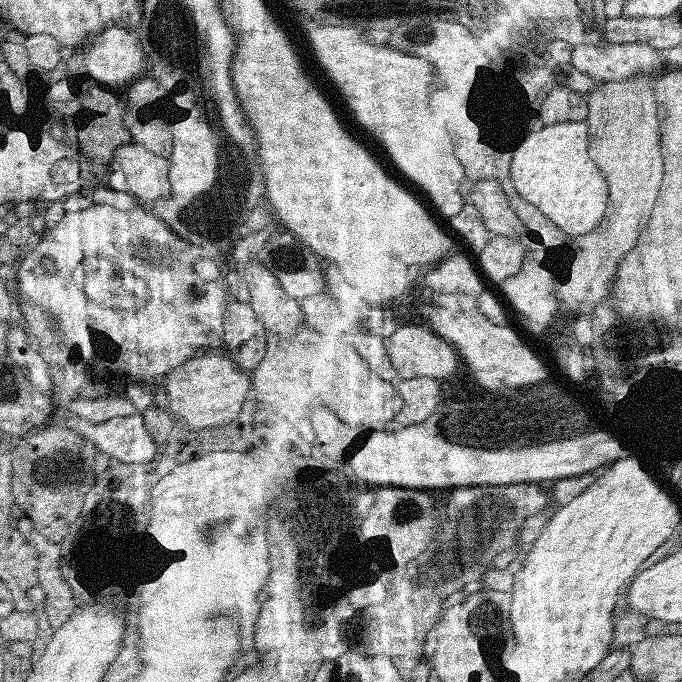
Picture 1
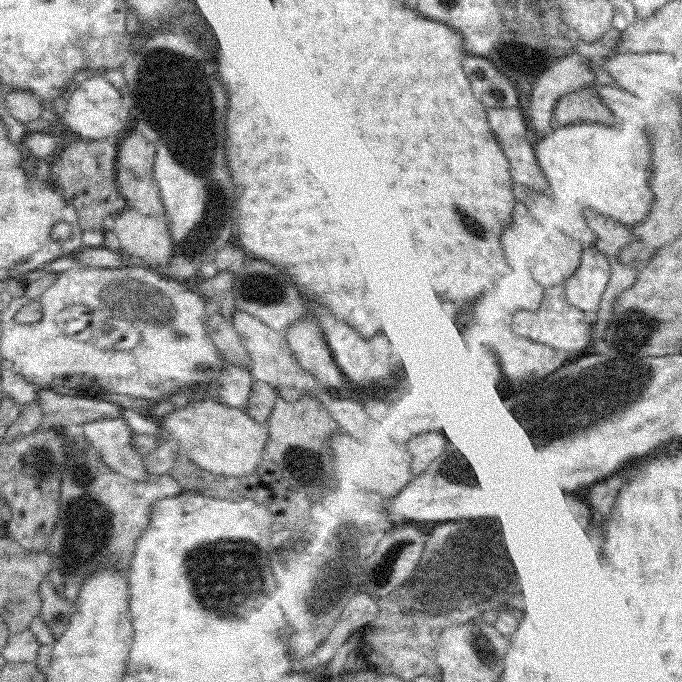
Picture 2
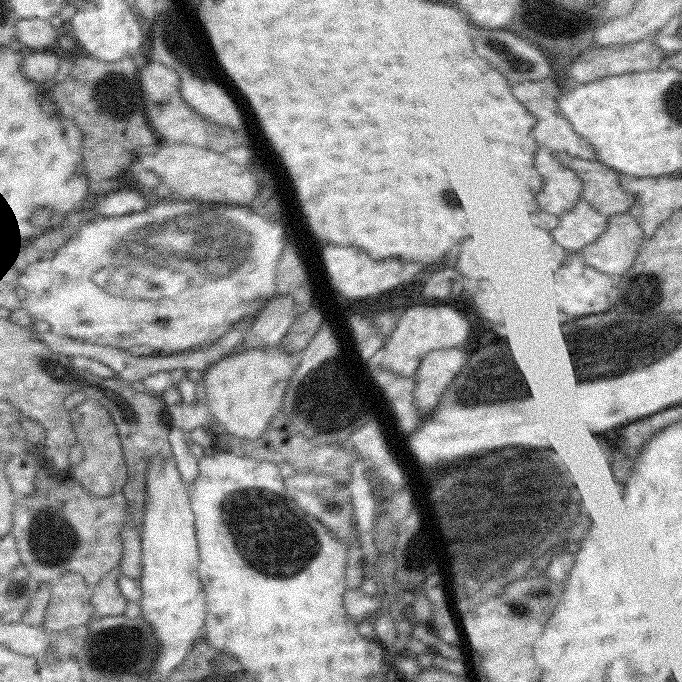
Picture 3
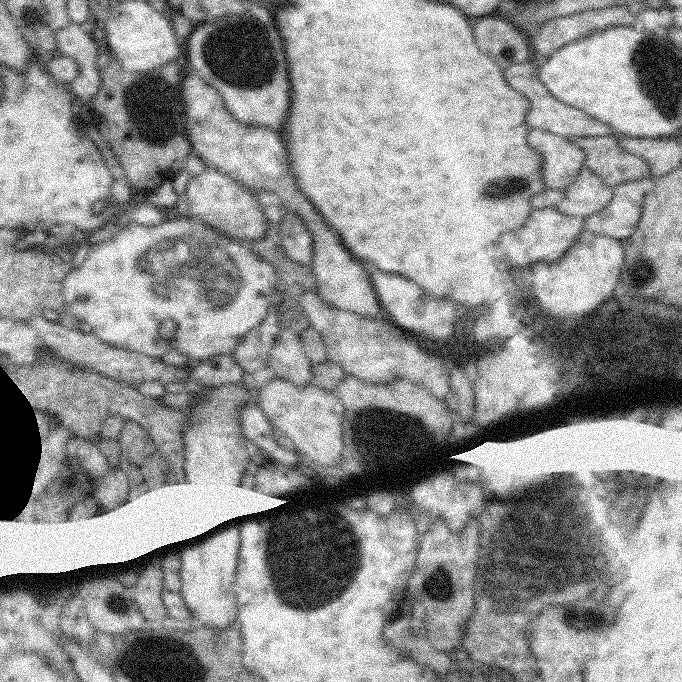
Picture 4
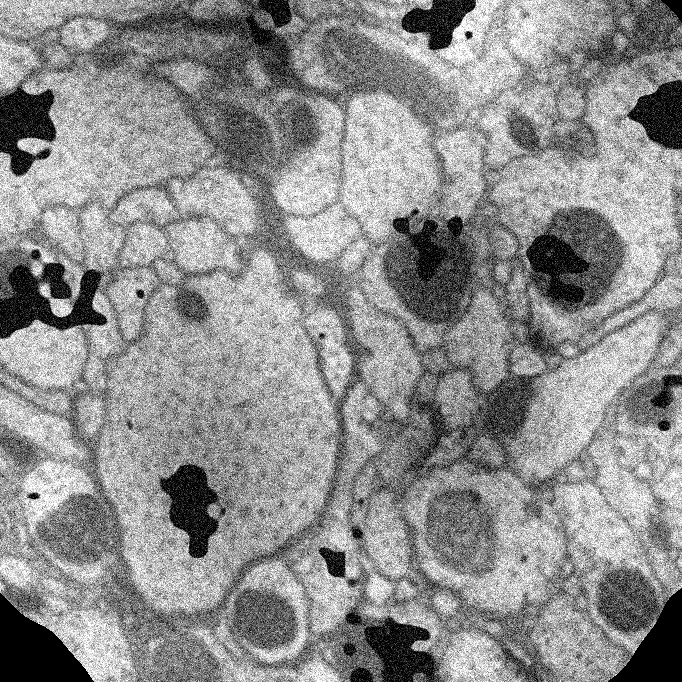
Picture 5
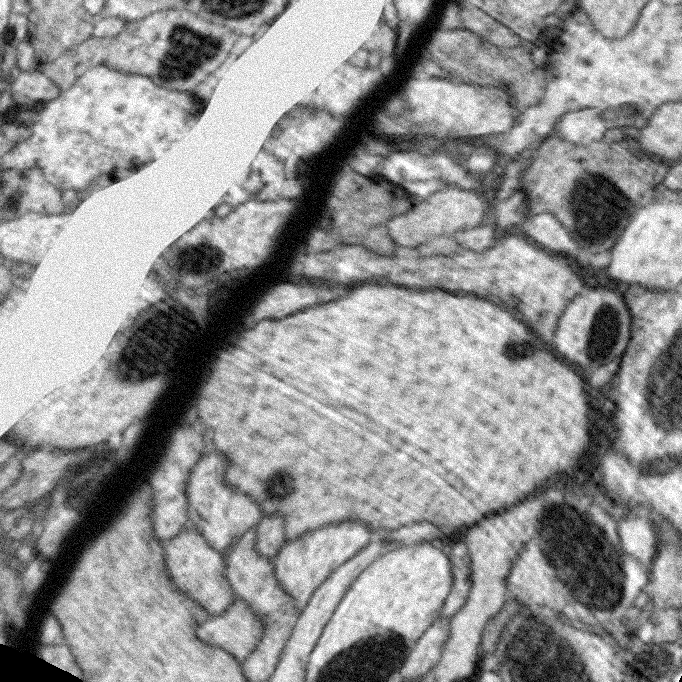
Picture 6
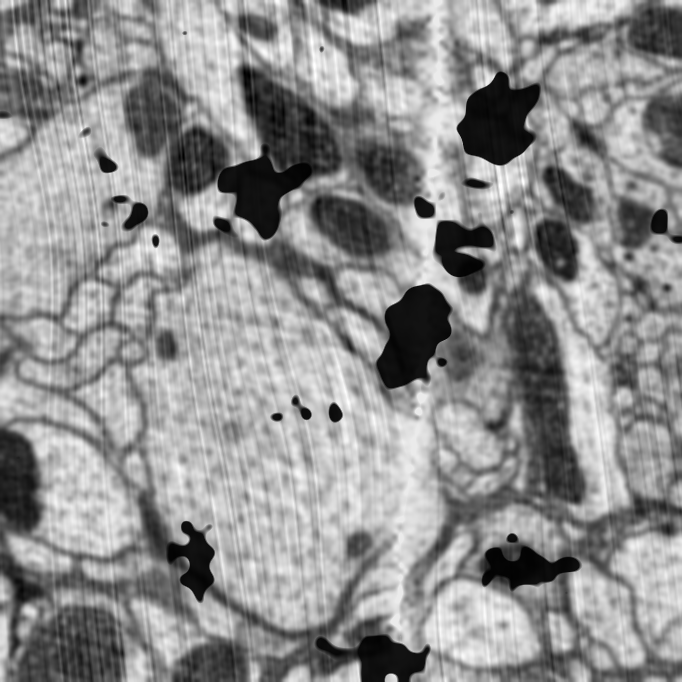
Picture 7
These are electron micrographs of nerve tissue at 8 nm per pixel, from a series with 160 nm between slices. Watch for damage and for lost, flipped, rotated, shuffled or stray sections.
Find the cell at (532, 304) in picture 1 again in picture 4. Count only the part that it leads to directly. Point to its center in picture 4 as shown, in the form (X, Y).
(618, 220)

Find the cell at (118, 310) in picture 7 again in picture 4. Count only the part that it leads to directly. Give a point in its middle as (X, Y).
(546, 234)

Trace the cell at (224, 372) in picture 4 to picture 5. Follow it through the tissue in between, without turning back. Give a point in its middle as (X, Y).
(488, 450)

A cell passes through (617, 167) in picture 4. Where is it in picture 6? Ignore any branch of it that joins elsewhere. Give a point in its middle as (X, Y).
(233, 636)

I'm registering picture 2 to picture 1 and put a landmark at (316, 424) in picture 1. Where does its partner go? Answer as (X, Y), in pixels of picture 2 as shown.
(319, 493)

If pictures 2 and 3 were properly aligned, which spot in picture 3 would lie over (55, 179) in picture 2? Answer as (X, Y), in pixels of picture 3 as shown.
(64, 107)

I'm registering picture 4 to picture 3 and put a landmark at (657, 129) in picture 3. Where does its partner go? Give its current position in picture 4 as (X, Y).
(634, 97)

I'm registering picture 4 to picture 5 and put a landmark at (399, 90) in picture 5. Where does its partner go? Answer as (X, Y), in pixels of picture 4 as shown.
(557, 535)

